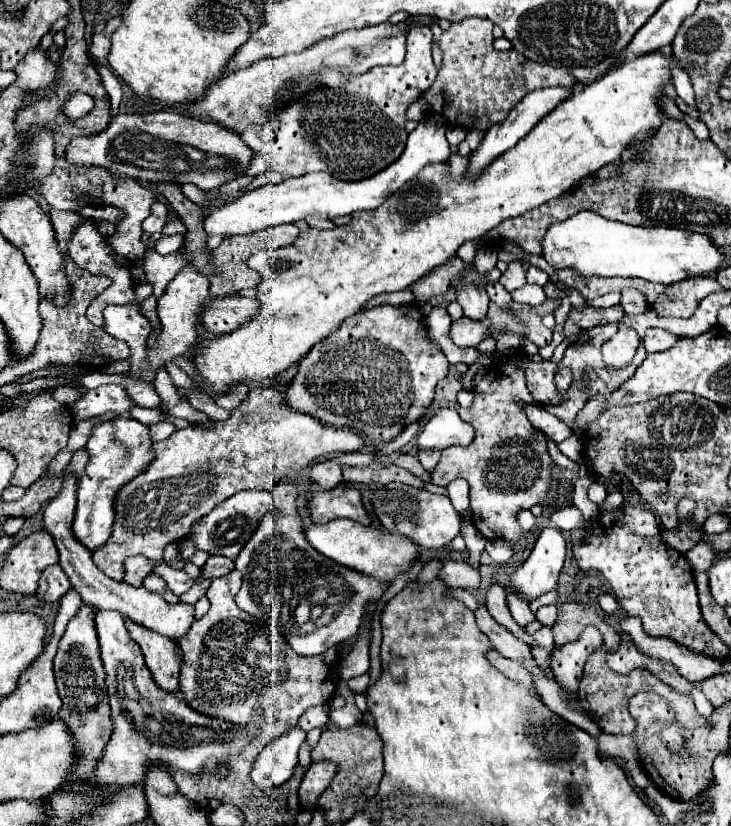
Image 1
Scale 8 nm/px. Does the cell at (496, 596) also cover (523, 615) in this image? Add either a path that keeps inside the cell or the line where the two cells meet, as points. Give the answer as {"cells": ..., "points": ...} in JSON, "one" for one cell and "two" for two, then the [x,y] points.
{"cells":"two","points":[[507,589],[507,606],[509,608],[509,611],[511,612],[513,619],[517,621],[518,625],[523,626]]}

